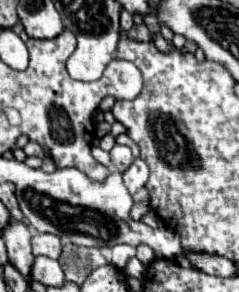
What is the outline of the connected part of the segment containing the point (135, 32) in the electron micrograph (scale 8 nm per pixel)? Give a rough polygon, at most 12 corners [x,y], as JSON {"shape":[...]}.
{"shape":[[145,24],[133,26],[127,34],[139,42],[151,42]]}

